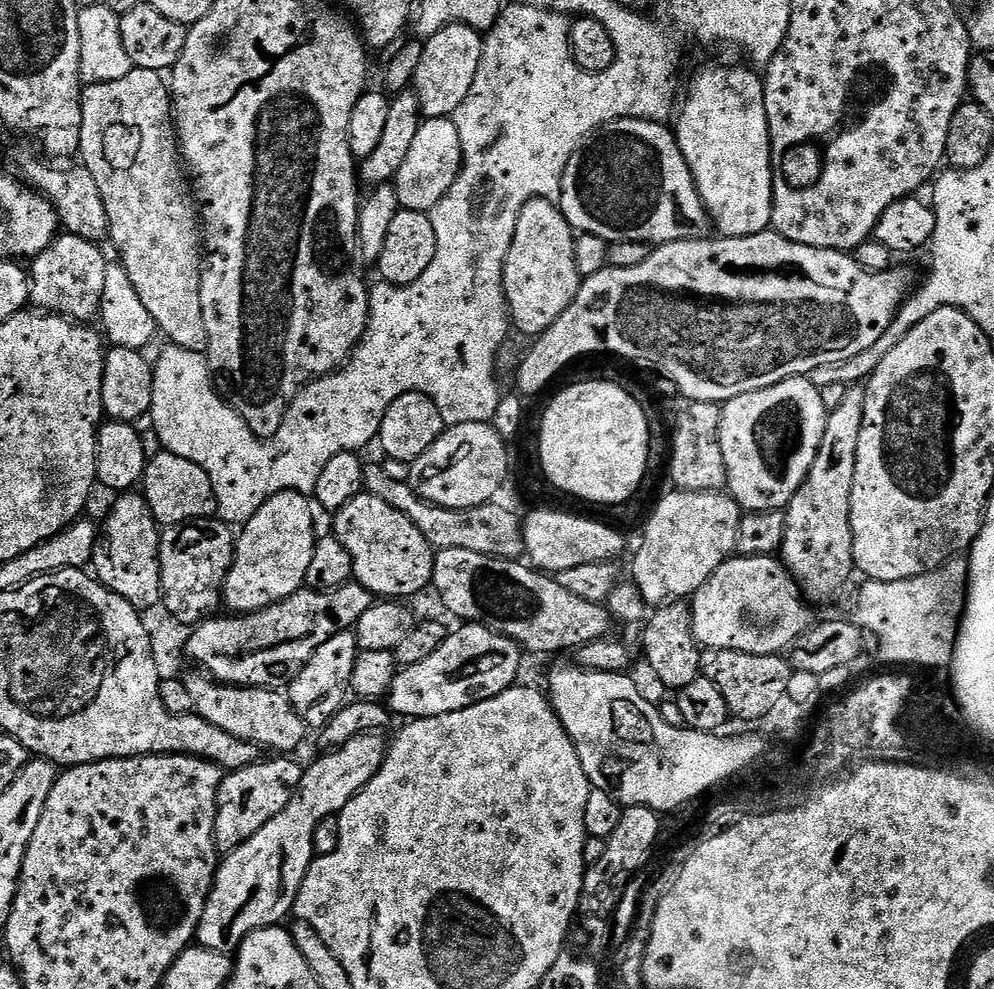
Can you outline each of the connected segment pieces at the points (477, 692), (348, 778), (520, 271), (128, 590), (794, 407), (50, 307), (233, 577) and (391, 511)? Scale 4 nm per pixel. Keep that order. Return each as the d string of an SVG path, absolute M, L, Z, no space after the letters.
M464 622L459 627L457 632L456 629L449 631L446 642L442 642L426 662L397 671L390 693L390 708L397 717L425 720L466 710L502 694L517 683L522 657L519 644L481 624Z
M365 734L346 742L346 746L335 748L333 752L317 755L317 760L304 768L302 782L298 790L293 792L286 810L270 818L270 822L266 822L266 826L262 826L258 834L239 844L233 852L227 853L219 861L216 881L208 895L206 910L202 910L202 922L198 922L196 940L199 947L235 953L240 943L250 934L254 934L254 930L275 928L290 916L296 907L302 878L306 878L306 870L314 859L314 830L318 830L318 822L322 822L322 818L327 816L339 814L346 802L350 802L350 798L358 795L372 781L374 774L378 774L386 751L384 738L380 734Z
M534 199L526 202L526 206L522 206L522 210L518 214L518 226L514 230L514 238L512 244L504 253L504 297L508 299L508 314L511 323L520 332L525 332L528 338L541 336L547 328L554 326L554 322L558 322L558 318L570 306L570 302L574 302L574 298L580 289L580 281L582 279L578 266L574 262L574 246L576 245L577 233L568 225L568 219L561 214L559 207L551 200Z
M129 490L117 495L108 512L108 517L98 528L94 542L91 571L100 583L105 584L114 594L126 598L143 610L161 603L164 591L160 581L160 534L161 529L152 517L150 506L139 491Z
M792 376L774 386L742 394L723 405L720 445L728 471L727 491L744 512L787 509L796 491L806 482L810 466L814 466L814 458L818 458L818 446L822 446L822 434L826 434L829 411L822 402L820 389L802 376Z
M67 234L57 235L51 246L42 250L31 261L30 300L37 309L49 314L67 316L76 322L97 319L102 302L102 289L106 283L109 257L104 257L101 245L95 240Z
M303 491L274 494L274 498L270 498L263 504L258 514L254 514L254 518L247 520L239 529L234 540L232 565L226 574L222 597L223 607L229 613L257 612L266 606L274 606L290 598L290 594L299 592L301 588L305 587L306 570L310 570L310 558L314 554L318 531L316 532L316 516L312 513L313 501L309 497L308 501L304 495Z
M361 491L359 496L346 502L346 506L342 506L335 512L333 520L336 521L333 522L331 531L350 553L355 583L362 585L366 591L372 593L373 597L408 598L404 596L416 596L424 587L427 589L431 585L436 552L406 514L400 513L393 506L388 506L381 498Z

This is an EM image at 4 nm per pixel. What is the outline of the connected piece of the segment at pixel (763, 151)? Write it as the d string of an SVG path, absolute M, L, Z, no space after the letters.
M704 68L692 76L688 84L688 93L683 93L682 103L678 108L678 115L675 117L674 131L676 141L690 166L690 174L698 186L698 194L704 200L704 208L710 215L711 223L714 225L721 237L729 236L753 236L759 232L769 231L772 223L772 139L768 133L768 119L766 118L766 98L764 97L764 82L759 71L748 68Z

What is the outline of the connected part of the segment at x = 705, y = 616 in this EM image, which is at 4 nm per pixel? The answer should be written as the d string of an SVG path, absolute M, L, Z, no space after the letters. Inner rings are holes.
M733 555L727 562L720 564L718 570L714 570L714 574L708 579L700 589L690 598L690 607L692 609L692 633L696 639L696 643L701 649L713 648L714 650L734 650L742 654L754 654L755 656L774 656L783 653L794 642L794 638L798 638L798 634L802 634L813 623L814 617L811 616L809 605L800 594L800 588L796 585L796 581L792 579L791 574L783 563L776 556L738 556Z

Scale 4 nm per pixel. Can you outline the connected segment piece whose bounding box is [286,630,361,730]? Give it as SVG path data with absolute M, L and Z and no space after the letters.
M349 630L334 634L306 662L306 666L287 685L286 695L288 701L298 710L301 718L308 723L309 729L319 730L323 728L330 718L339 708L344 707L350 696L350 674L354 674L354 662L356 656L360 653L360 648L356 645L356 633Z

